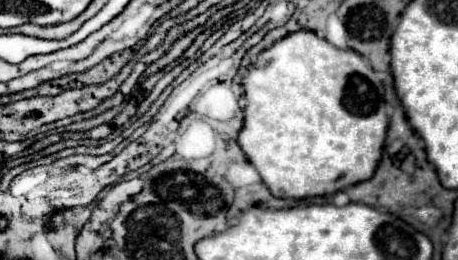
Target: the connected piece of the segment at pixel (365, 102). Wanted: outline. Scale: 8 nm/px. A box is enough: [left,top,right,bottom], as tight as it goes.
[238,30,388,198]

